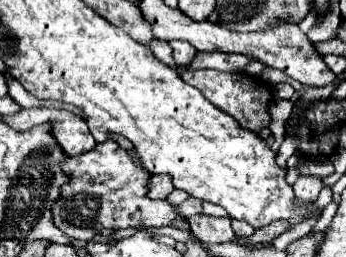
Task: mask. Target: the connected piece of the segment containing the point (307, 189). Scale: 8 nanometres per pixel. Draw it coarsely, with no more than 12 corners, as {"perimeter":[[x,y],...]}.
{"perimeter":[[301,174],[293,184],[299,202],[315,202],[323,180]]}

